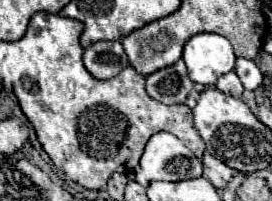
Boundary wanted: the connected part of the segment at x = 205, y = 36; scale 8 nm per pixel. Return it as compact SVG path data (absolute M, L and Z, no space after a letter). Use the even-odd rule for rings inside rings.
M199 33L191 37L183 49L183 61L191 81L201 85L213 85L221 75L235 67L231 43L215 33Z

